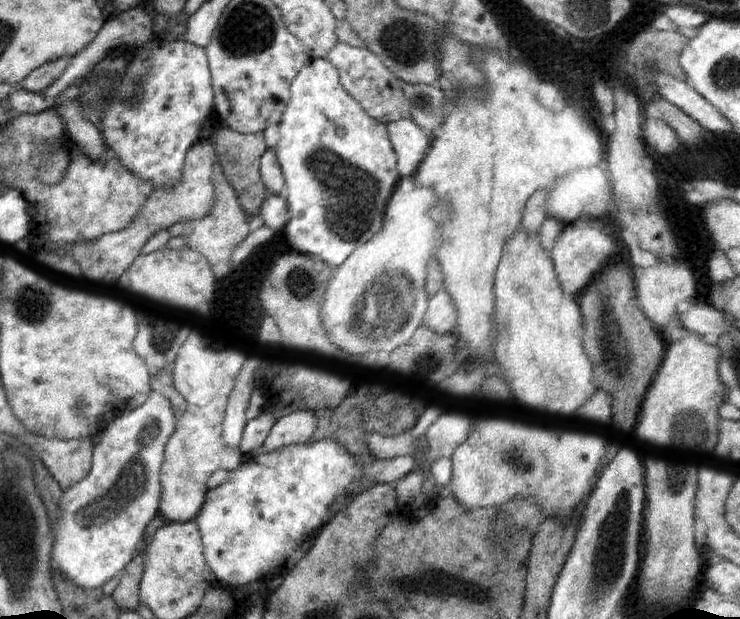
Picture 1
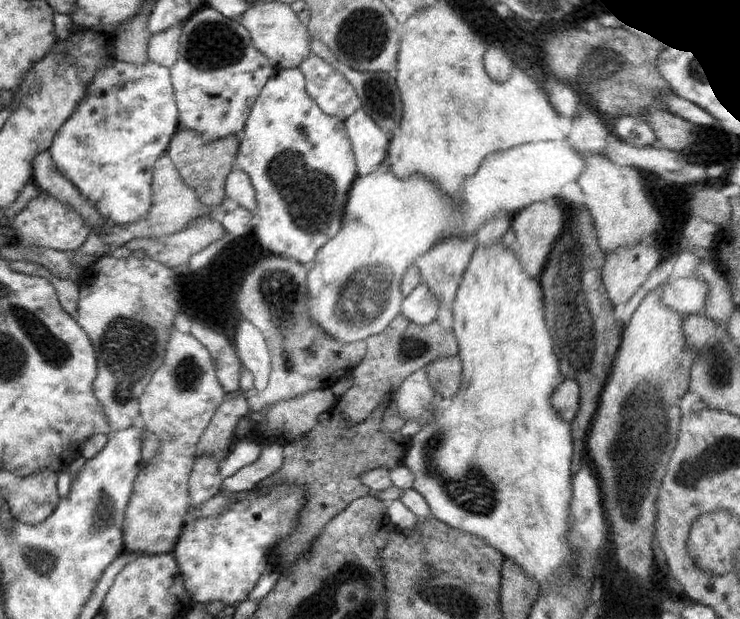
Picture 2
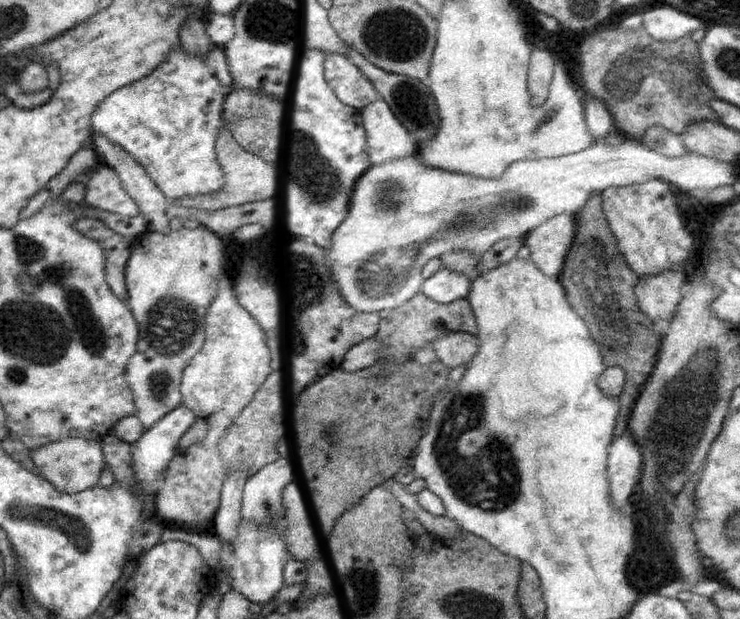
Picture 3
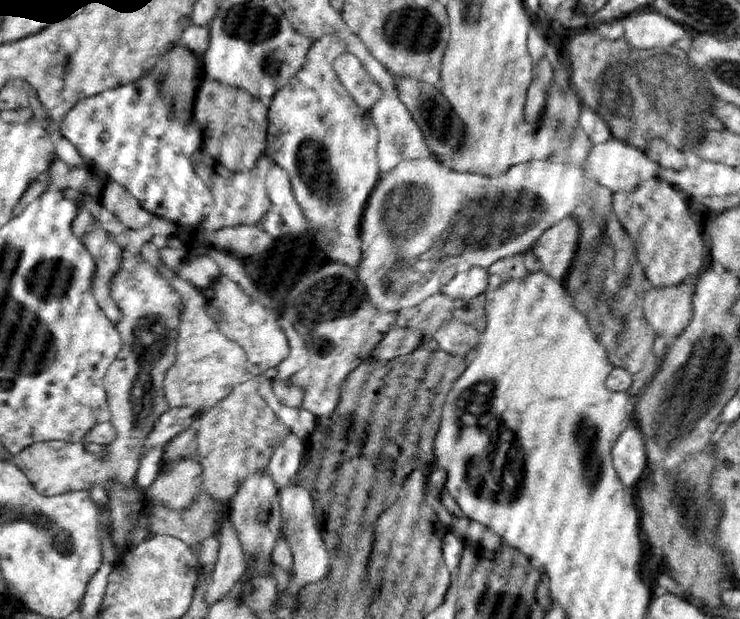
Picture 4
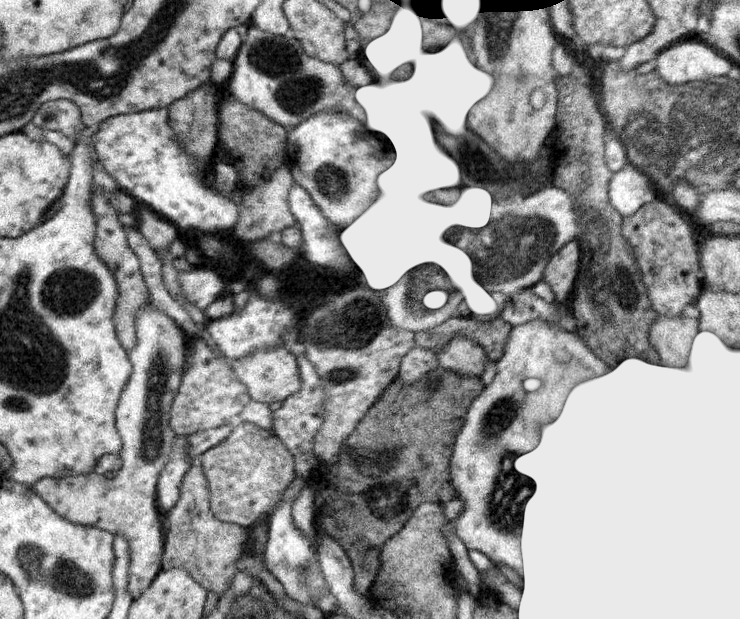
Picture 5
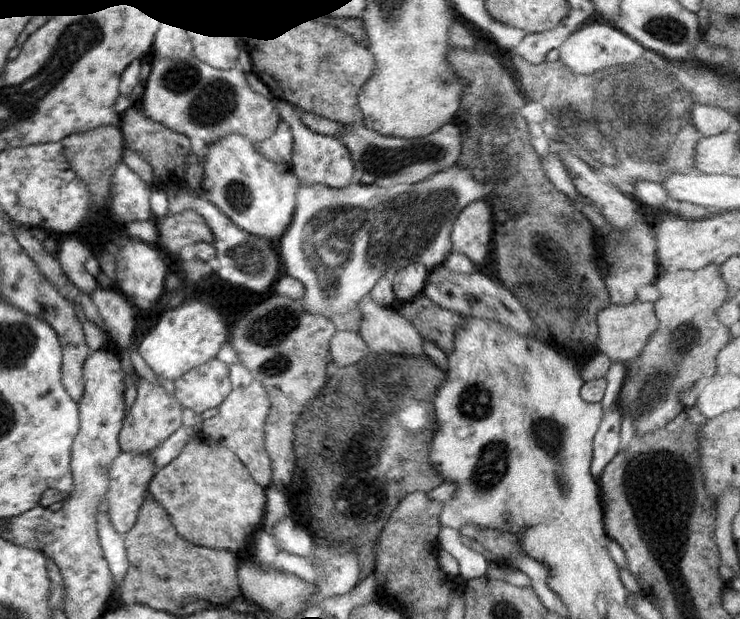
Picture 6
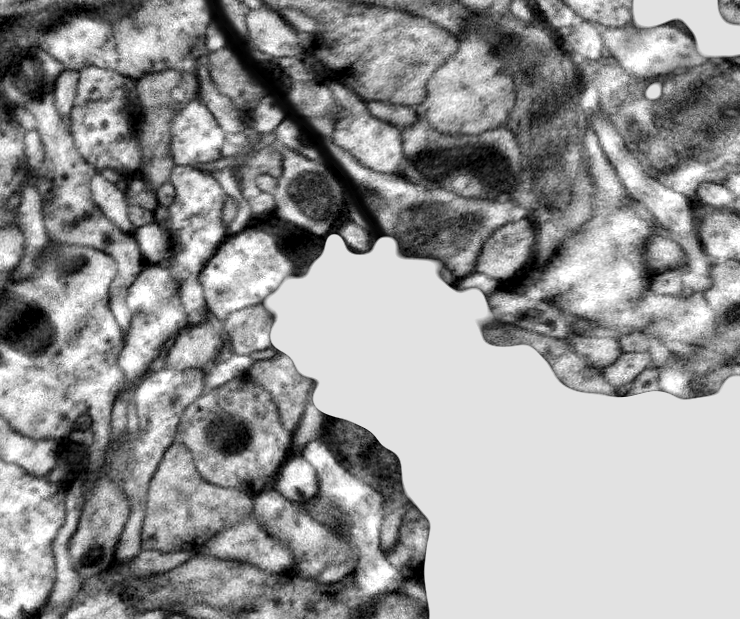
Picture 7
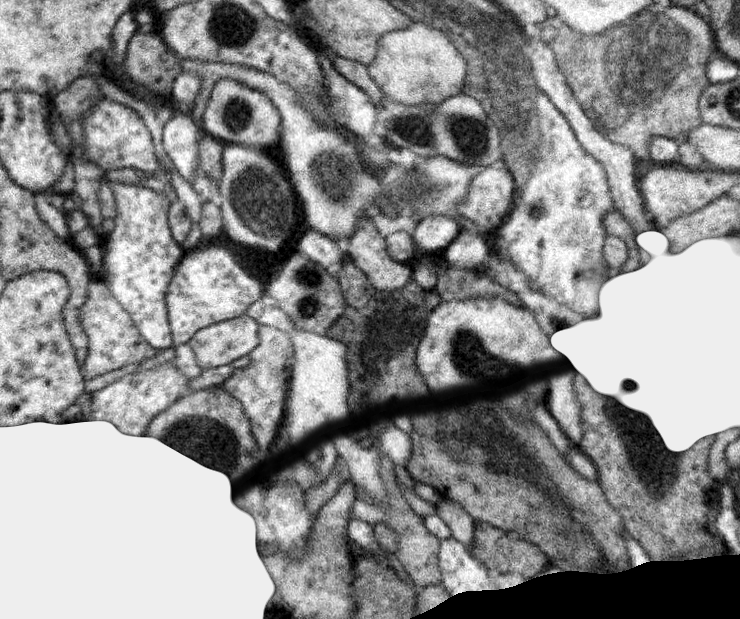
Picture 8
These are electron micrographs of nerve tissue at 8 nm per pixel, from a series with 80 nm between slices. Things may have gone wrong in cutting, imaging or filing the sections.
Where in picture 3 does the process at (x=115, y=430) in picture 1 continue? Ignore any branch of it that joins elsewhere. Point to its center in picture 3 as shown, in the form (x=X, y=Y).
(x=72, y=547)

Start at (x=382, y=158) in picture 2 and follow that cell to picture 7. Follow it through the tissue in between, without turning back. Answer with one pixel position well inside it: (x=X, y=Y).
(x=378, y=147)

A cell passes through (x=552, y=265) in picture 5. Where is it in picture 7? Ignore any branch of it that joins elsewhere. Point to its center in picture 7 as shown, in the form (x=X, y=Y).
(x=508, y=250)

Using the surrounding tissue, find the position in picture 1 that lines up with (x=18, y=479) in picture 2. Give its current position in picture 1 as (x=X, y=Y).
(x=52, y=436)

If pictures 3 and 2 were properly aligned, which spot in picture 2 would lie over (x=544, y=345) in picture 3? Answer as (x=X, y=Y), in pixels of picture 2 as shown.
(x=511, y=359)

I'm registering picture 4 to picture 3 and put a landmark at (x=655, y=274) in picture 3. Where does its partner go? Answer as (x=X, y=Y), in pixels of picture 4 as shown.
(x=668, y=277)

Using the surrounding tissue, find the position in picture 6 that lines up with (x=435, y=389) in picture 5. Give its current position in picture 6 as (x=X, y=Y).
(x=388, y=386)

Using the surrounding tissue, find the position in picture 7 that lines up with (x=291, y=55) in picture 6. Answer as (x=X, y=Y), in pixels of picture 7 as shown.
(x=366, y=40)

